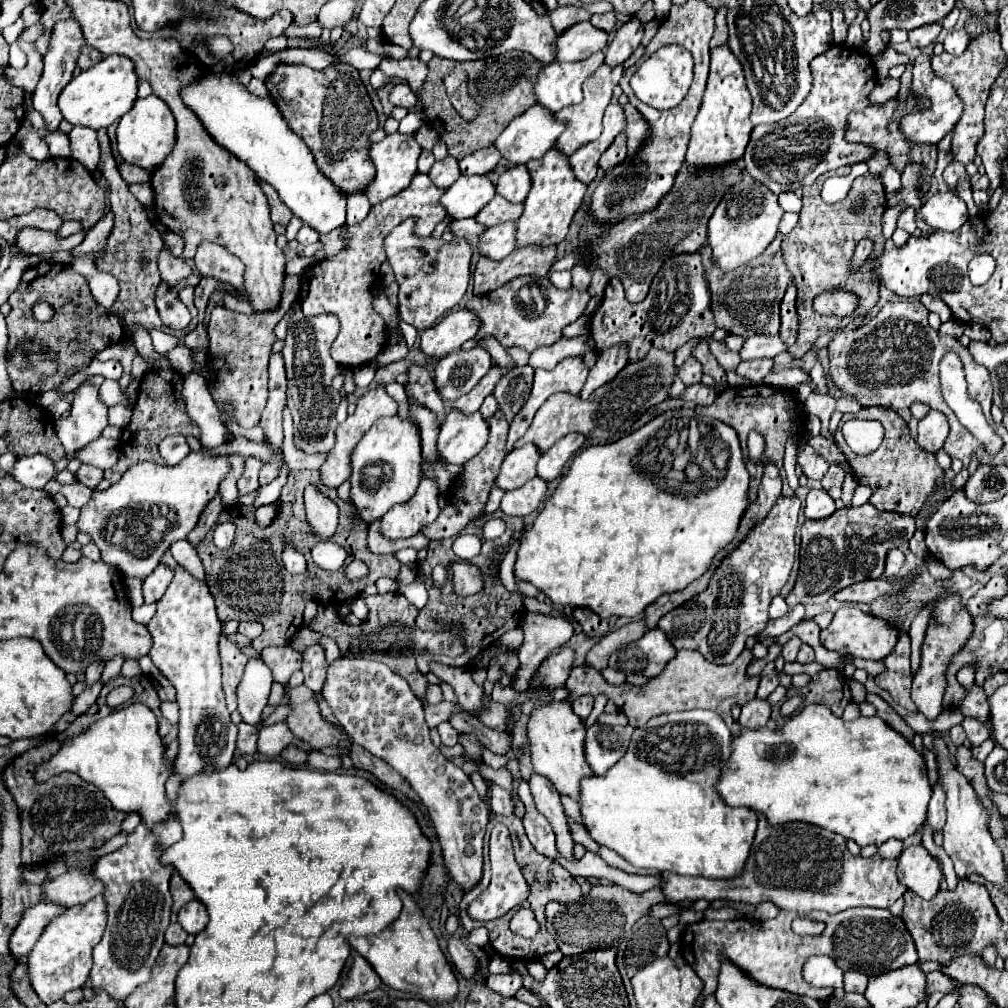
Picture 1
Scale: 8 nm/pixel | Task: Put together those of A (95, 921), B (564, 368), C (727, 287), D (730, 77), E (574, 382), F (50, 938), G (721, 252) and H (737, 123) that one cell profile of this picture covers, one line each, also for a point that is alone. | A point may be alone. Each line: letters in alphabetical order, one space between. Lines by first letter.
A F
B E
C
D H
G

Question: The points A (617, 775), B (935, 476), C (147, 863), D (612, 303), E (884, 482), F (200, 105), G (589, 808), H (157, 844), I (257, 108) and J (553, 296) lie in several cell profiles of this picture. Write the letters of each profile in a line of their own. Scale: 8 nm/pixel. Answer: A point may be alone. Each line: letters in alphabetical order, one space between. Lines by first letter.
A G
B E
C H
D
F I
J

